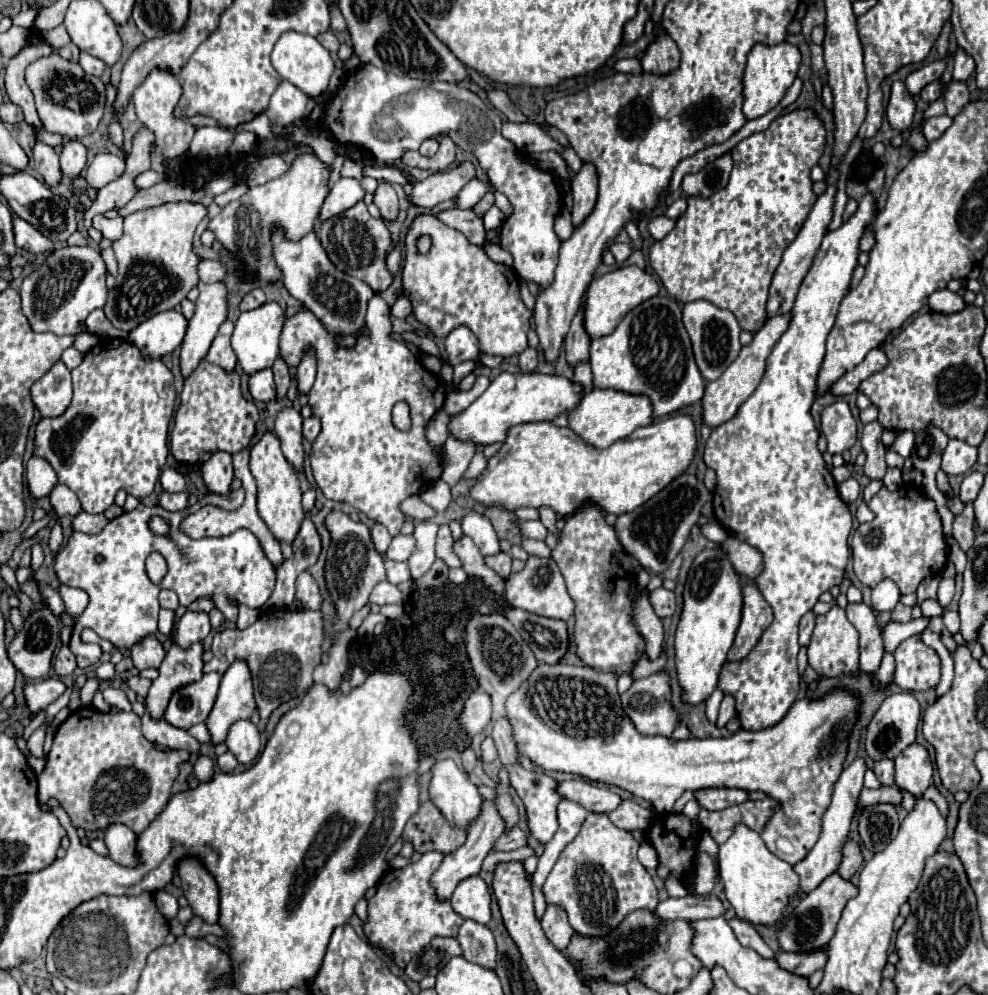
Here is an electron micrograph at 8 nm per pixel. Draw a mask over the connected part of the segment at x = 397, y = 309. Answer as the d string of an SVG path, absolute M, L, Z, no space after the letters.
M401 296L393 308L391 308L391 314L397 316L397 318L407 318L411 314L411 300L407 296Z

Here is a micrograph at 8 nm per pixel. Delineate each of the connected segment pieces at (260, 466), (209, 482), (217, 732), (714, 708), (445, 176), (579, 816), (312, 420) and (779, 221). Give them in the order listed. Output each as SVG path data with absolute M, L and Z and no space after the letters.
M265 432L265 436L251 448L251 474L257 480L257 512L261 520L267 524L271 530L273 538L277 542L287 542L291 544L299 532L299 526L303 522L303 508L301 508L301 488L299 488L299 478L291 464L285 460L279 440L275 434Z
M215 452L203 466L203 480L209 492L229 494L229 486L233 480L233 466L229 452Z
M237 660L221 678L215 706L205 720L213 744L225 742L225 736L237 720L249 720L255 712L251 672L243 660Z
M715 690L709 698L707 698L707 702L705 702L705 714L707 714L707 718L709 718L709 722L715 722L717 720L717 712L719 712L719 704L721 704L721 700L723 700L723 692L721 690Z
M461 162L459 166L427 176L423 182L413 184L411 200L421 208L433 208L439 202L451 200L471 178L475 178L475 166Z
M561 800L559 806L557 806L557 820L559 820L559 830L555 834L555 838L545 846L545 852L539 856L539 866L533 874L533 898L535 898L535 912L537 912L537 918L543 916L545 908L547 908L547 902L545 902L545 896L543 896L543 884L545 884L545 878L547 874L551 872L557 856L561 854L561 850L577 836L581 824L585 822L587 818L587 810L575 802L569 802L569 800Z
M315 416L303 418L303 436L305 436L309 442L313 442L319 432L321 432L321 422L319 422Z
M795 110L791 114L777 116L767 130L741 140L731 150L733 172L729 184L711 198L689 198L689 206L677 220L675 228L665 238L657 240L649 250L651 268L659 276L667 294L683 304L707 300L717 308L731 310L743 330L759 330L767 320L767 294L773 272L781 262L781 254L795 240L813 204L817 202L811 168L819 162L823 146L825 128L811 110Z

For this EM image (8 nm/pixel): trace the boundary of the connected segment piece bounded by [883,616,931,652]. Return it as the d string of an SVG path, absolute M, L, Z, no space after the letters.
M921 616L921 618L917 618L917 620L907 622L907 624L895 624L895 622L887 624L885 630L883 630L885 648L887 648L889 652L893 652L893 650L899 646L899 642L907 640L909 636L913 636L913 634L917 634L917 632L923 632L923 630L929 626L929 620L931 620L931 618Z

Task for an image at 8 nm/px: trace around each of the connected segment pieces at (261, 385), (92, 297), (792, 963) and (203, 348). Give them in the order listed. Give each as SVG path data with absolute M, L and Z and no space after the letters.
M261 370L249 378L249 392L253 400L271 402L275 400L275 382L271 370Z
M65 246L55 248L45 260L21 282L21 310L29 320L33 332L53 332L77 336L87 332L85 318L105 306L105 262L93 246Z
M827 948L811 954L793 954L793 952L777 954L777 964L781 964L781 968L797 976L811 976L815 970L821 970L825 962L827 962Z
M221 282L197 284L199 298L181 344L181 372L189 376L205 358L221 322L227 318L227 290Z

